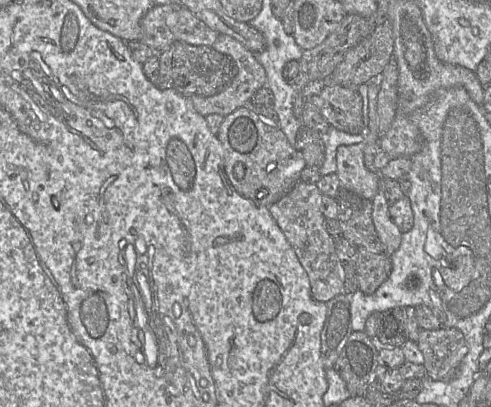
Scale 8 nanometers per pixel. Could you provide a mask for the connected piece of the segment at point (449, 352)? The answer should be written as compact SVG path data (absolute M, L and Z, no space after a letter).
M421 329L416 343L424 357L427 377L448 382L458 376L461 361L468 352L465 337L460 330Z

